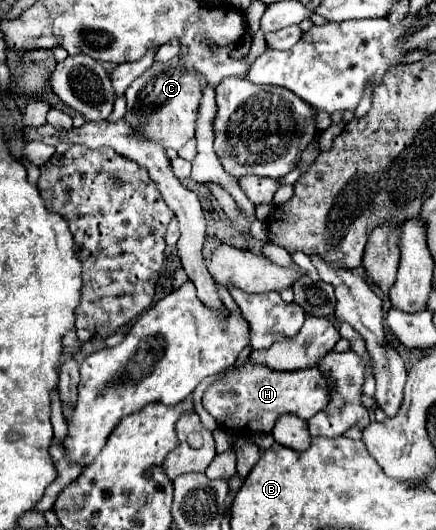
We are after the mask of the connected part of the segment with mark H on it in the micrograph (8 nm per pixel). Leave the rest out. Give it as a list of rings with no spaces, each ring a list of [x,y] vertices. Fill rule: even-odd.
[[[245,363],[235,371],[227,373],[221,381],[217,381],[205,391],[203,407],[215,417],[221,429],[269,433],[279,415],[295,413],[301,419],[311,419],[317,411],[327,407],[329,399],[331,399],[331,385],[327,381],[327,375],[323,375],[319,367],[279,373],[267,369],[265,365]]]

